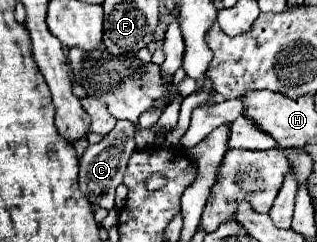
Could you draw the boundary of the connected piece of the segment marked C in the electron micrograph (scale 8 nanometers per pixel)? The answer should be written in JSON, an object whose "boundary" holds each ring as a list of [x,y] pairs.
{"boundary":[[[119,120],[115,124],[115,128],[99,142],[93,144],[85,150],[81,162],[79,162],[79,190],[87,196],[87,200],[91,204],[97,204],[101,208],[111,210],[113,208],[113,198],[115,198],[115,188],[123,182],[125,170],[127,170],[127,162],[135,150],[135,126],[133,124],[125,124],[123,120]]]}

